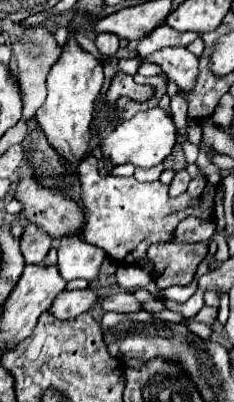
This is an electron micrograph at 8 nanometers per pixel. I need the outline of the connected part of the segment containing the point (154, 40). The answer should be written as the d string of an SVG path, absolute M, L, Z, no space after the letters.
M161 24L159 28L155 28L149 36L145 36L139 42L139 56L147 56L165 46L187 46L195 38L197 38L195 32L179 32L167 24Z

